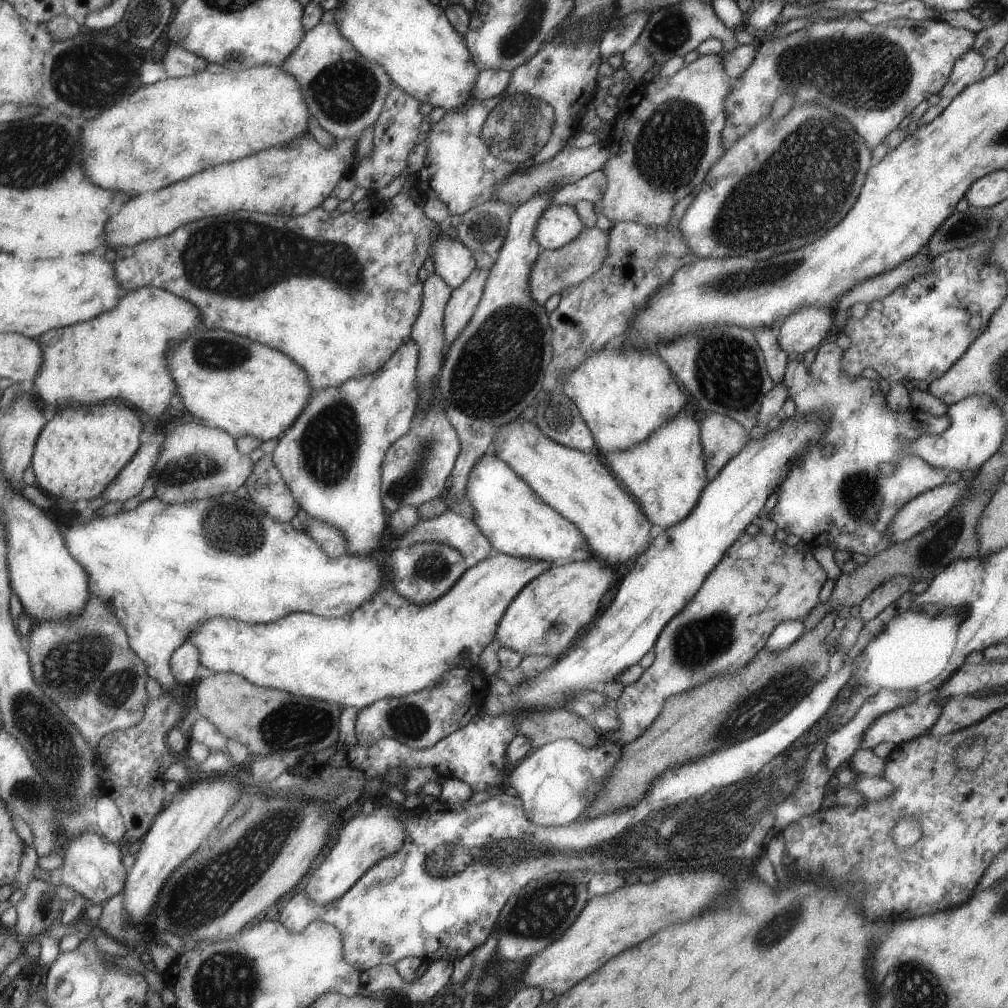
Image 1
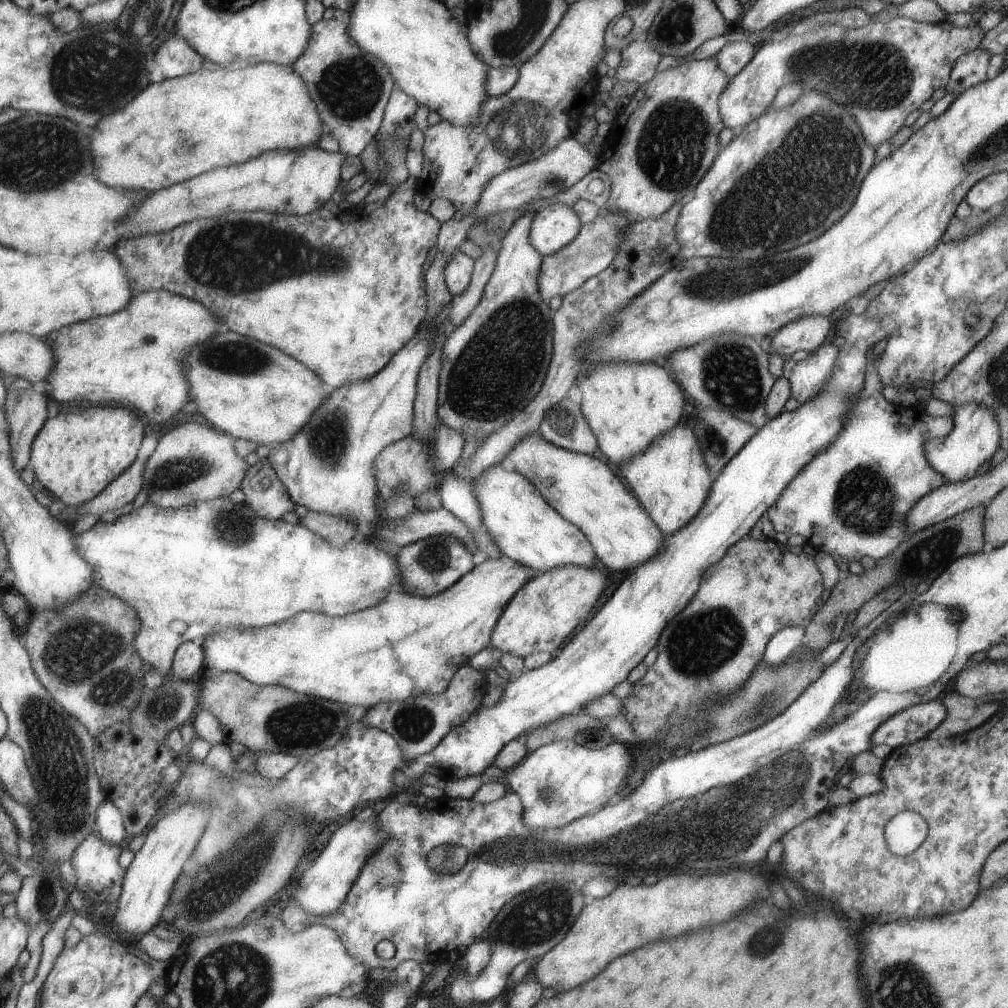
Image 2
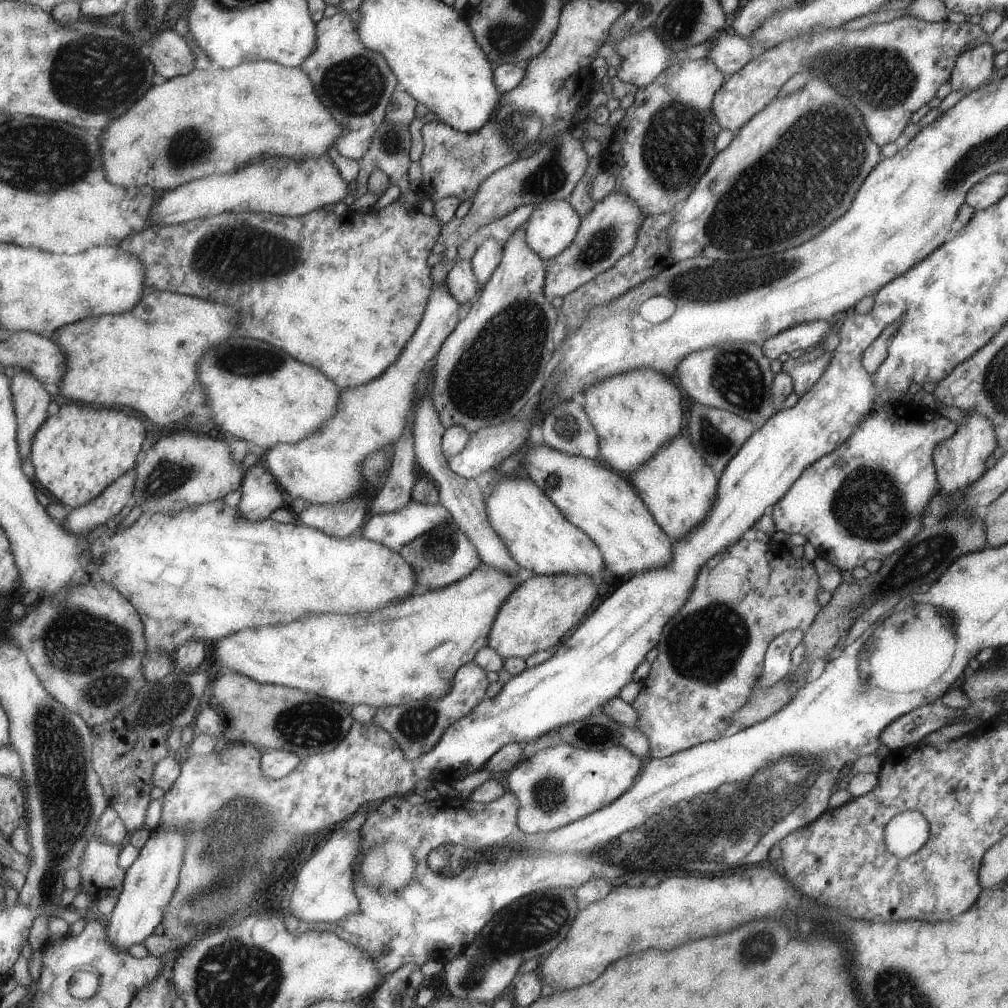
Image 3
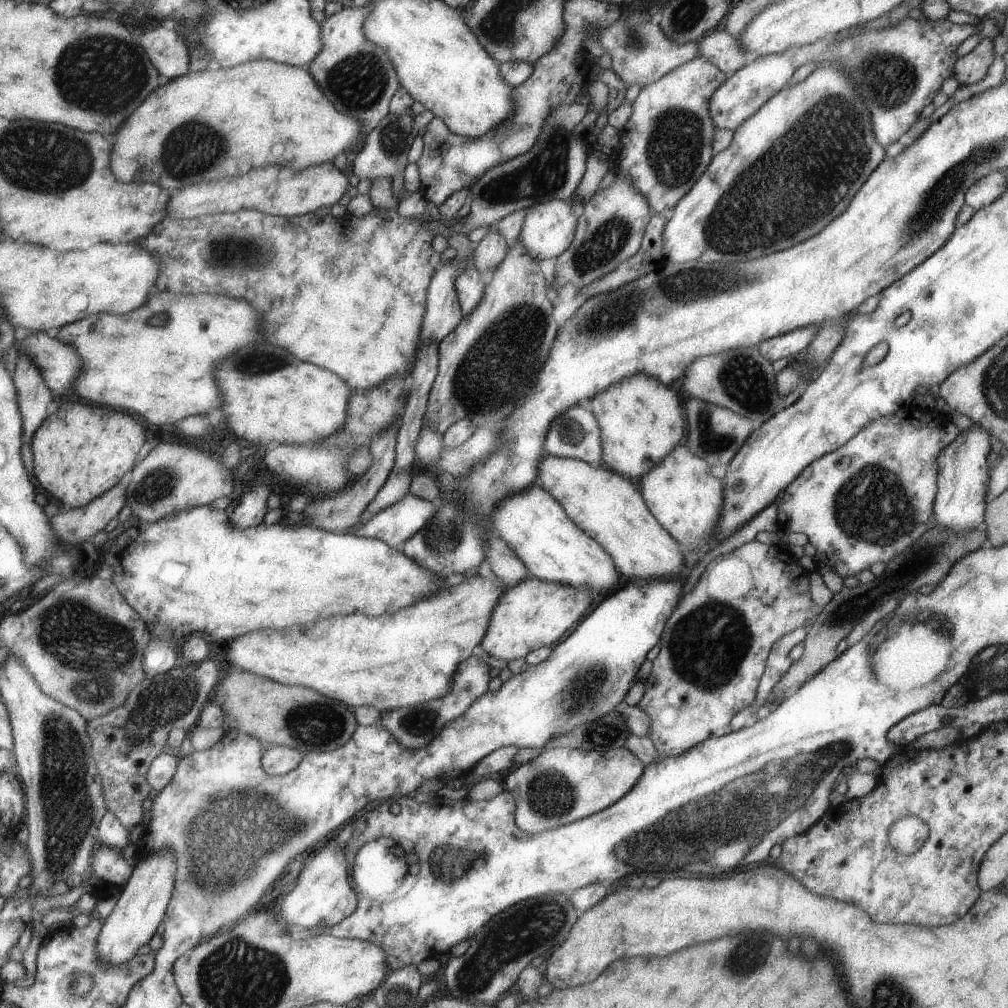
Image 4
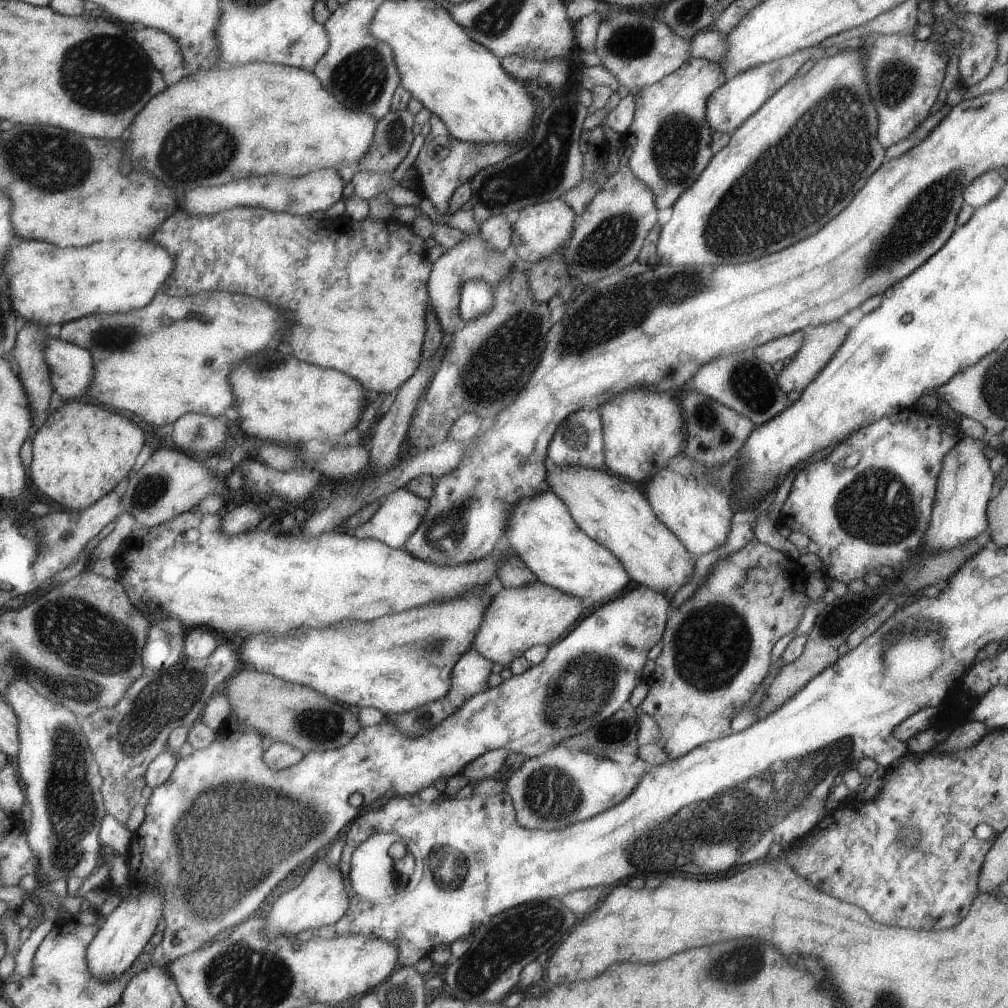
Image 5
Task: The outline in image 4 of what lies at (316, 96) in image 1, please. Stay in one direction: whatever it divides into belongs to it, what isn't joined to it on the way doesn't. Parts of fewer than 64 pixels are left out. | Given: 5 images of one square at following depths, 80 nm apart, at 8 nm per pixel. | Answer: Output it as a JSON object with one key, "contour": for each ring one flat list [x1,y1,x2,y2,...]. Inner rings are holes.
{"contour":[[368,3,361,8,343,7,339,12,327,16,321,26,321,52,309,62,307,70,317,82,323,96,333,104,339,114,358,121,361,134,357,142,343,150,349,164,363,147,365,136,388,114,388,104,395,90,400,87,397,74,391,66,389,56,383,48,375,46,363,36,363,22,372,6]]}

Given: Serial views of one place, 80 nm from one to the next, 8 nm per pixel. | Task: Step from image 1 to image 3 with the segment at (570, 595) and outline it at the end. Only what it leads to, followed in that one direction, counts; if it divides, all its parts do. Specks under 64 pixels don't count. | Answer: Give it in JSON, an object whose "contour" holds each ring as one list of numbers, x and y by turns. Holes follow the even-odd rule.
{"contour":[[523,575,518,586,505,598,493,620,487,645,502,659,527,658,538,651,559,645,565,632,579,624,597,596,597,582,583,576]]}

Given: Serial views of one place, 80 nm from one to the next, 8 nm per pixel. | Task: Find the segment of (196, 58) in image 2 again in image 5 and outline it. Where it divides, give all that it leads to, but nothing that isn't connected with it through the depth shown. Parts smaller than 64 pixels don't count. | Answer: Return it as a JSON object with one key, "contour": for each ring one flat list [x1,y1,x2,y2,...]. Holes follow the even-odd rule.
{"contour":[[141,28,135,34,135,42,141,44,151,60,151,64,161,72,169,74,173,70,181,70,183,58,179,54,179,46,175,46,175,40,159,30]]}

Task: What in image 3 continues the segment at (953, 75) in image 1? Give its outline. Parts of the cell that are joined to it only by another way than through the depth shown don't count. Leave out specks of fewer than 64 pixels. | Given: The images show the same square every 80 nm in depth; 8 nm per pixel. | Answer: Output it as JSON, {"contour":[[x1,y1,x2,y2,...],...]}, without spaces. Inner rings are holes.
{"contour":[[983,42,975,48,969,48,963,52,956,60,953,66,949,84,951,91,965,90,971,92,976,90,983,82,987,82,993,77,993,60,995,50,991,44]]}

